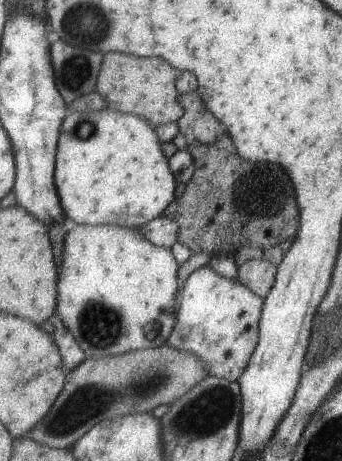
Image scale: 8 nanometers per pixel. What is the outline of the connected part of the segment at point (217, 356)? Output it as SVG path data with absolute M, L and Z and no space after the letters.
M209 264L197 268L184 280L175 321L165 344L195 354L207 366L207 376L236 381L248 364L259 333L263 298L238 278L222 277Z

